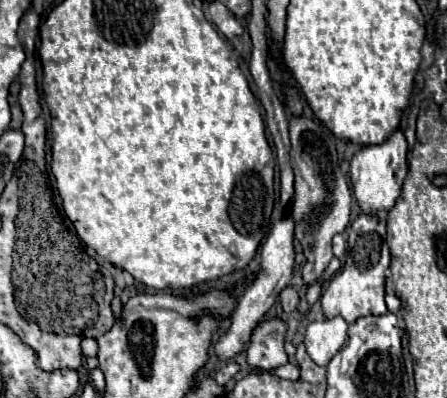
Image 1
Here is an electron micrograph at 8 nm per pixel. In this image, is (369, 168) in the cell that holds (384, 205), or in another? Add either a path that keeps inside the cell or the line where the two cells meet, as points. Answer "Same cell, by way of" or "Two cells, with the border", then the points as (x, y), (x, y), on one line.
Same cell, by way of (389, 195)

